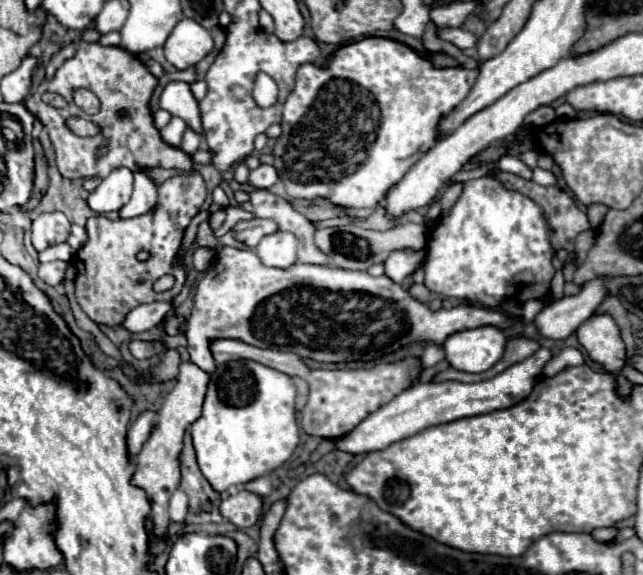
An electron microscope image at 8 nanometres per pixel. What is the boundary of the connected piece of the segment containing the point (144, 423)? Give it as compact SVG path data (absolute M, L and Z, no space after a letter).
M146 411L146 413L142 413L132 425L130 425L130 433L128 433L128 445L130 445L130 455L134 457L138 451L140 451L140 447L142 447L142 443L146 441L146 437L150 435L150 429L152 429L152 419L154 419L154 415L156 413L152 413L152 411Z

